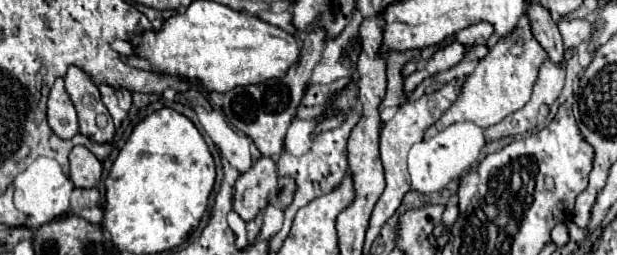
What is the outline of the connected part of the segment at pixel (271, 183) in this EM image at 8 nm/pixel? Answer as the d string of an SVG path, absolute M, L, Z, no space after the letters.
M261 157L253 167L243 173L235 183L233 209L243 221L255 219L255 215L267 207L269 193L277 191L277 167L271 157Z

